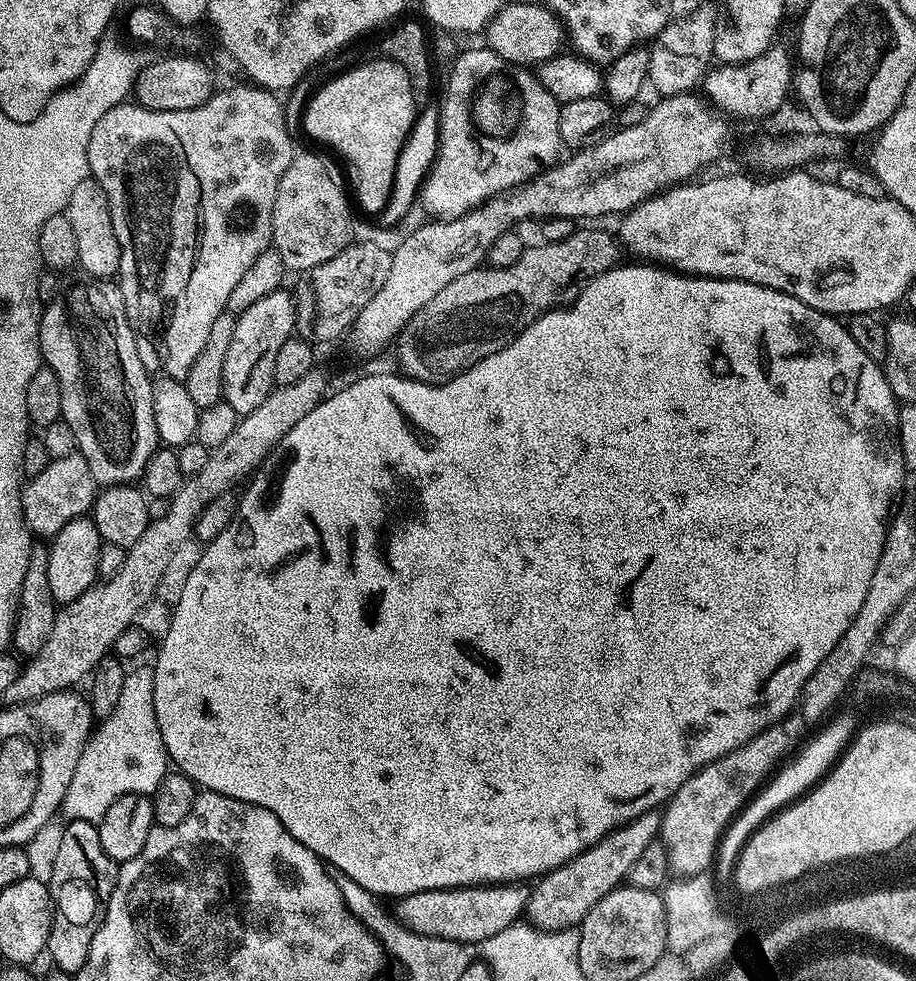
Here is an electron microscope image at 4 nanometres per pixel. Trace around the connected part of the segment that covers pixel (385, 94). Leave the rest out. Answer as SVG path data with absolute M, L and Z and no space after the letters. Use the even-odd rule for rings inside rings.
M379 59L360 64L322 85L304 112L305 130L329 144L333 153L341 152L348 159L349 166L356 171L355 203L372 214L379 214L390 198L399 152L418 115L406 70L392 60Z

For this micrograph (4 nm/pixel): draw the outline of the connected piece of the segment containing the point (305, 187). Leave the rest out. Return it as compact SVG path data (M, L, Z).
M304 152L301 156L300 153L293 155L286 174L282 174L276 187L271 247L275 248L276 253L282 258L285 269L292 271L293 268L296 274L309 272L314 266L322 266L322 262L330 262L330 258L334 258L334 254L348 247L353 239L353 205L350 203L350 192L349 189L348 192L344 189L344 176L340 173L339 166L331 160L333 159L331 155L328 156L319 156L316 152Z

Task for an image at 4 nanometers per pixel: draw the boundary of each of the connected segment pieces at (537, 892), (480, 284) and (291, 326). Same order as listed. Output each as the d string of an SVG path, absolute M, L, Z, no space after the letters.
M659 811L643 812L629 824L615 828L606 838L602 838L594 846L578 854L569 864L563 864L535 881L528 894L526 909L527 923L542 932L561 932L563 928L576 928L610 894L621 887L628 879L628 872L642 858L642 850L650 846L660 835Z
M577 227L576 232L565 241L554 243L537 242L538 244L525 247L522 258L509 268L490 268L481 266L462 274L462 278L454 278L450 286L438 290L418 314L410 318L410 322L400 331L395 341L396 360L400 363L399 371L407 379L417 380L423 384L444 384L453 380L458 374L470 370L482 358L490 358L490 354L498 354L518 334L536 321L546 312L565 307L577 300L580 292L594 278L603 272L617 267L622 256L622 248L617 237L600 228Z
M281 290L266 294L254 302L250 310L236 316L234 334L226 349L226 363L222 366L222 400L236 412L237 417L250 414L266 402L274 387L274 362L282 342L294 334L296 327L296 305L291 295Z

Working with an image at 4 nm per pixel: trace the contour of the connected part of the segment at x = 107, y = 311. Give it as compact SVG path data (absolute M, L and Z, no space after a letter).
M100 278L85 279L85 284L76 284L73 288L65 287L60 296L47 305L40 314L40 354L43 363L54 374L58 374L58 386L62 386L62 418L74 430L74 438L78 451L86 458L86 466L90 466L90 474L95 478L97 485L131 485L139 481L145 474L145 468L158 449L158 437L156 435L156 419L154 418L154 406L152 405L153 377L148 377L149 369L140 351L138 337L132 330L132 324L128 321L128 315L124 309L124 299L119 287L115 283L105 282Z

